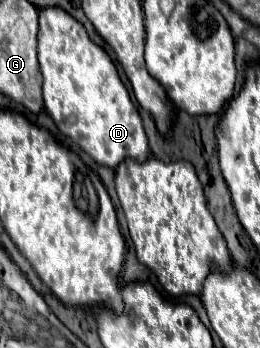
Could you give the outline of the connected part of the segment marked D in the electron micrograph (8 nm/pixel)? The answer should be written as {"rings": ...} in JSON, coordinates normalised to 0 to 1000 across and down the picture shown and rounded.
{"rings":[[[254,46],[246,63],[223,52],[208,80],[169,63],[162,92],[185,92],[154,103],[146,149],[165,221],[165,290],[223,374],[277,397],[392,477],[446,483],[446,471],[485,454],[554,466],[577,448],[577,425],[546,339],[508,299],[508,282],[477,253],[423,161],[346,115],[323,75],[285,63],[285,52],[277,63],[262,63]]]}

